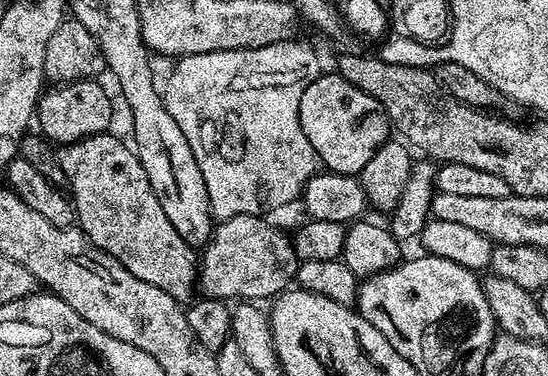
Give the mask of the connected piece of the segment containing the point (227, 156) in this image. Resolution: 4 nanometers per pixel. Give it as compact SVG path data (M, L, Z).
M297 40L180 58L169 82L163 85L167 111L179 123L179 131L187 135L191 151L195 151L195 163L203 171L209 204L218 222L235 215L261 215L264 209L281 209L291 204L304 194L305 184L319 171L315 147L311 147L299 123L299 99L303 99L303 91L307 91L311 82L322 76L323 69L316 51Z

